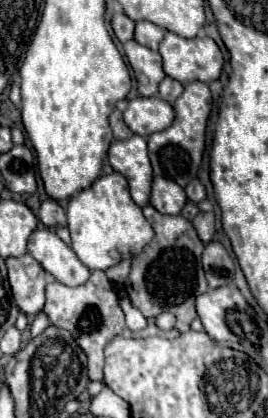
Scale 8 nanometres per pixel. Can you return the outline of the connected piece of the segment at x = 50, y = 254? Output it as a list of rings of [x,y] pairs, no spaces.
[[[35,229],[27,243],[29,253],[63,285],[81,285],[89,279],[89,269],[77,259],[71,247],[67,247],[53,231]]]

